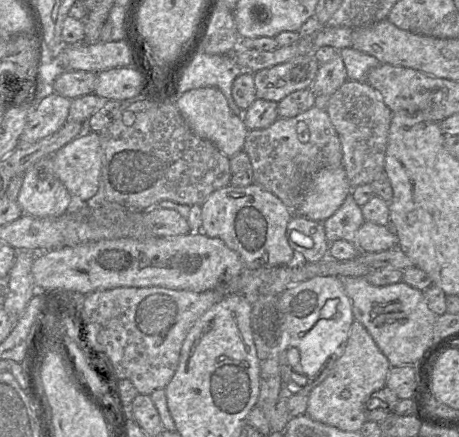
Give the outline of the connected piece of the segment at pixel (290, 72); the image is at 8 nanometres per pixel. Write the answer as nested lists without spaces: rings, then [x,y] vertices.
[[[305,54],[254,73],[256,98],[278,103],[292,92],[309,88],[319,66],[313,54]]]

